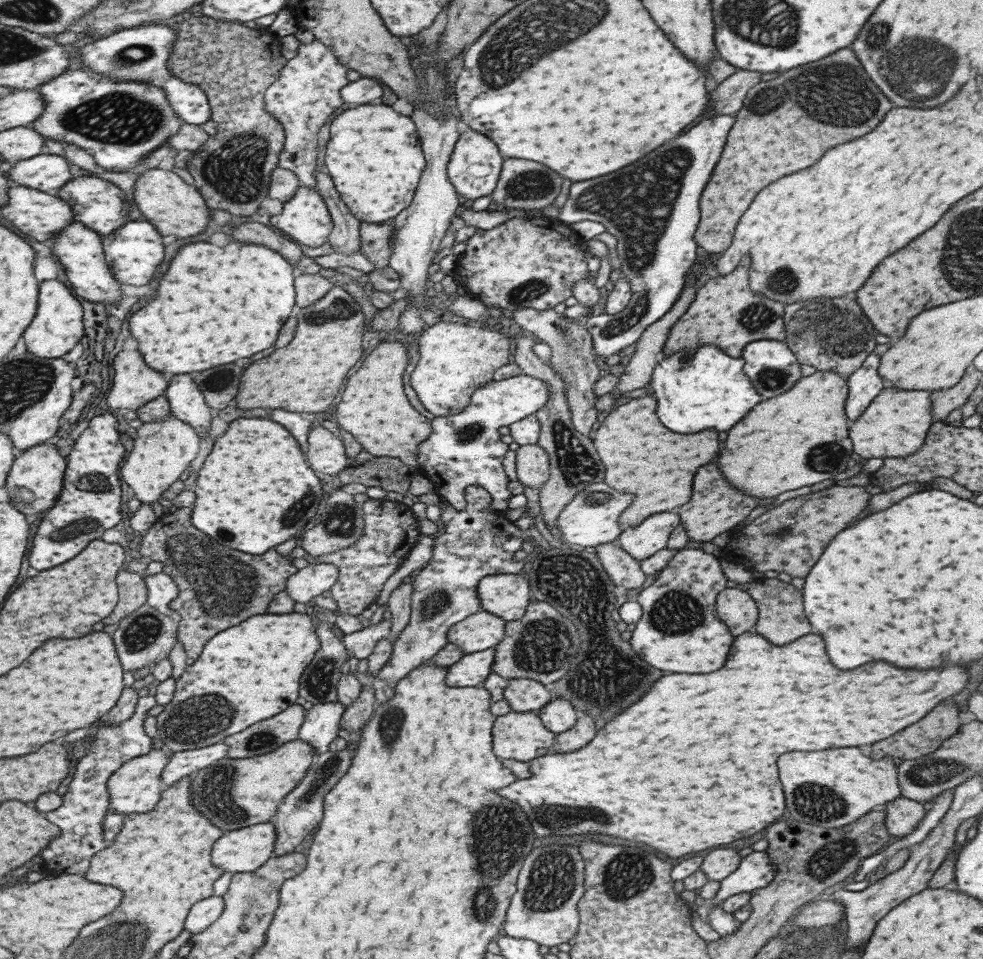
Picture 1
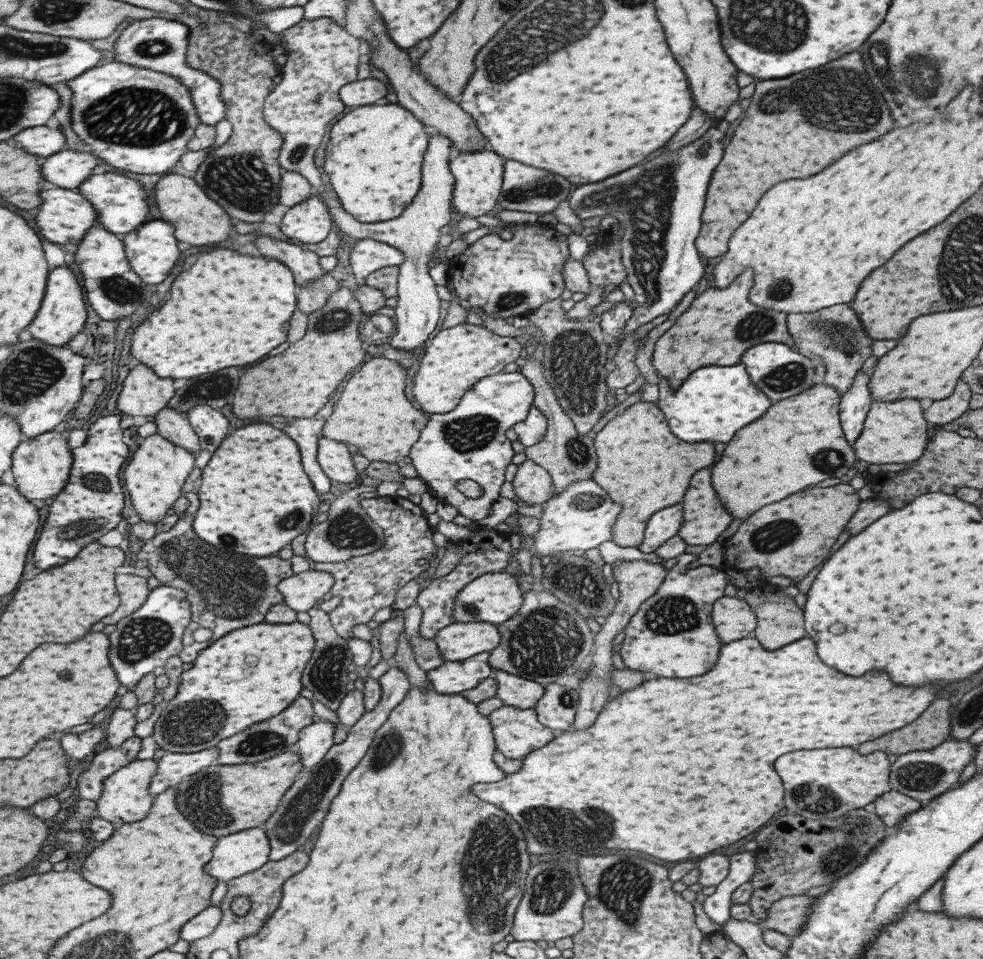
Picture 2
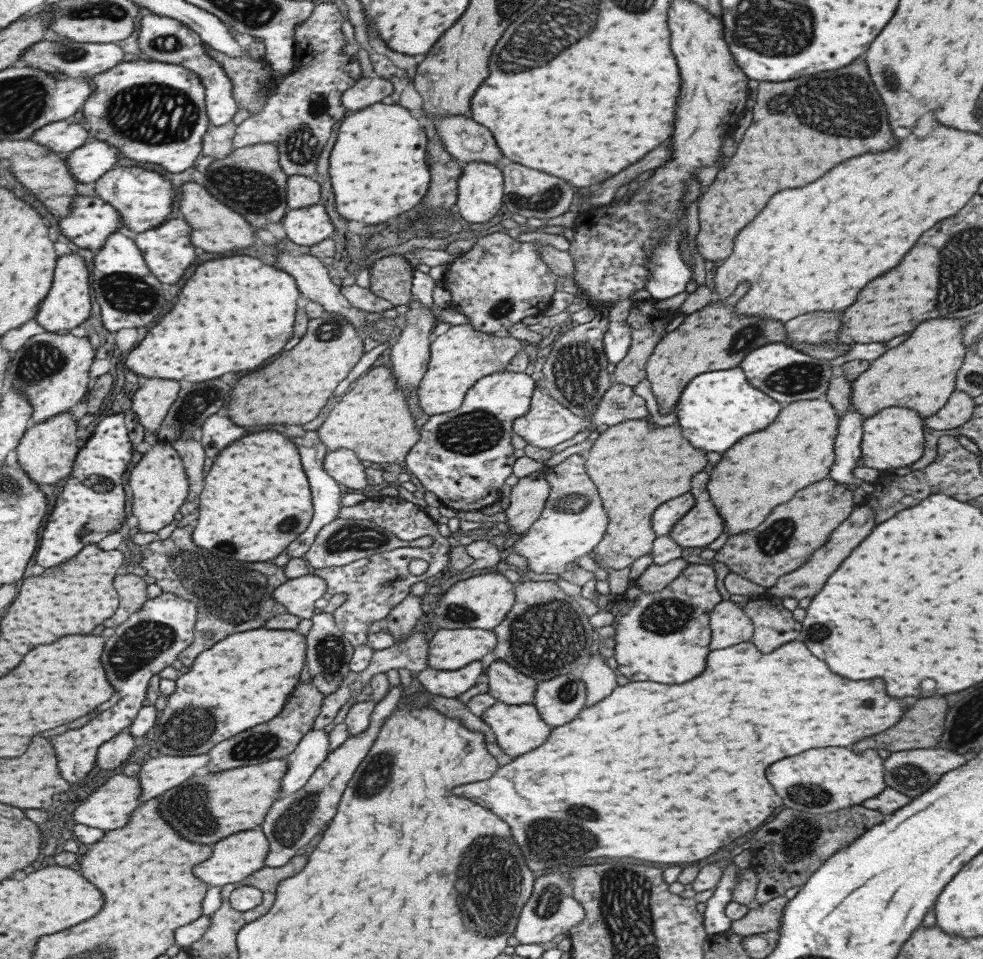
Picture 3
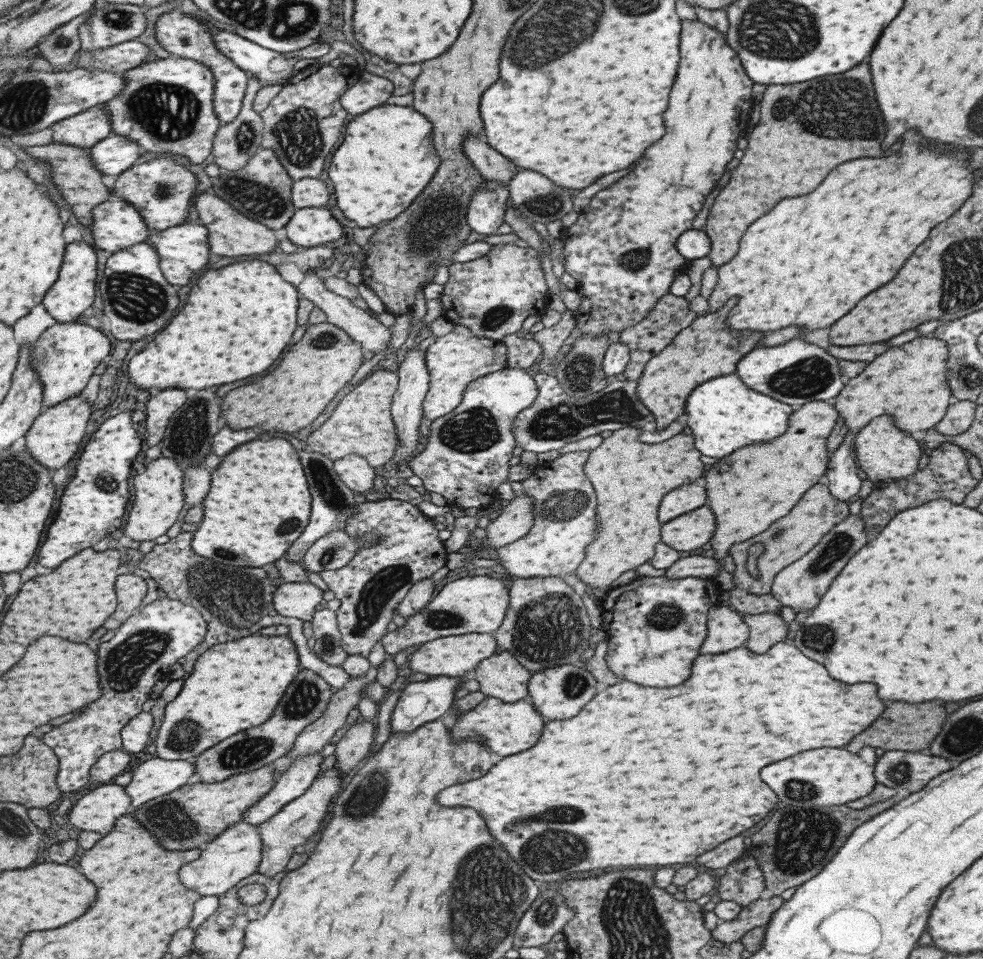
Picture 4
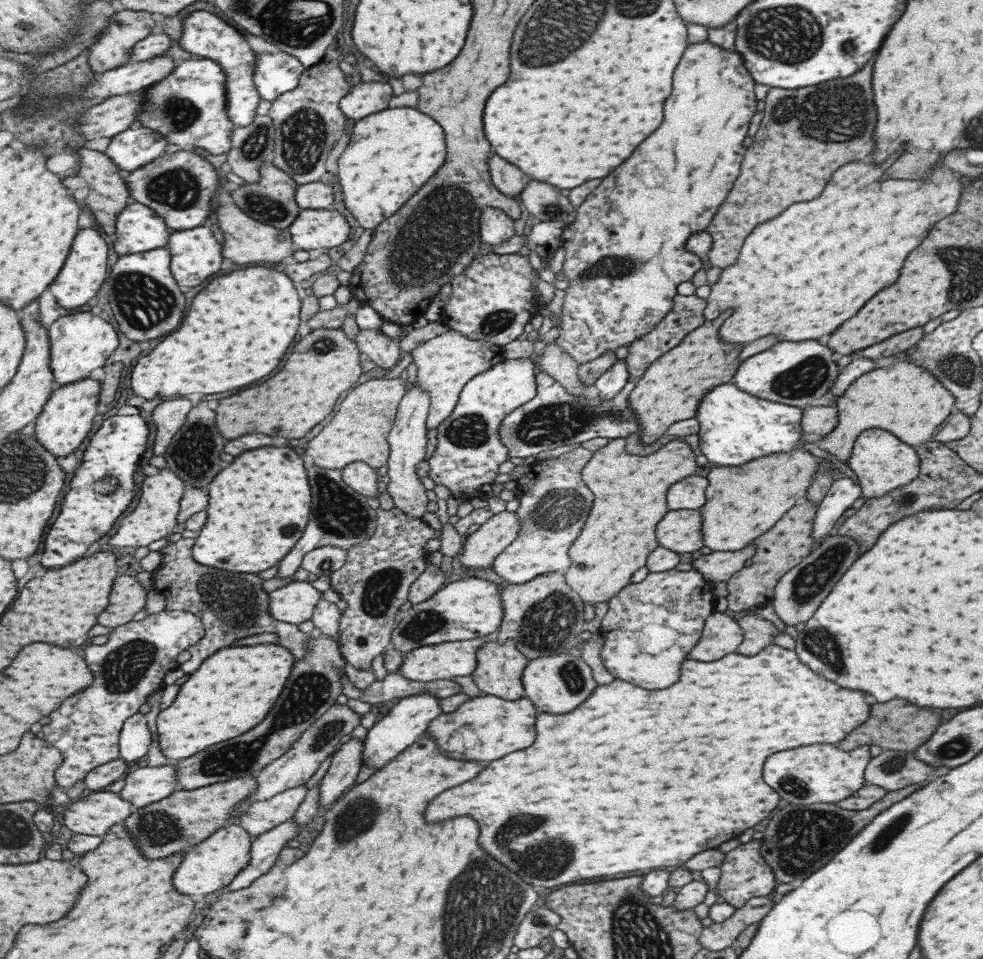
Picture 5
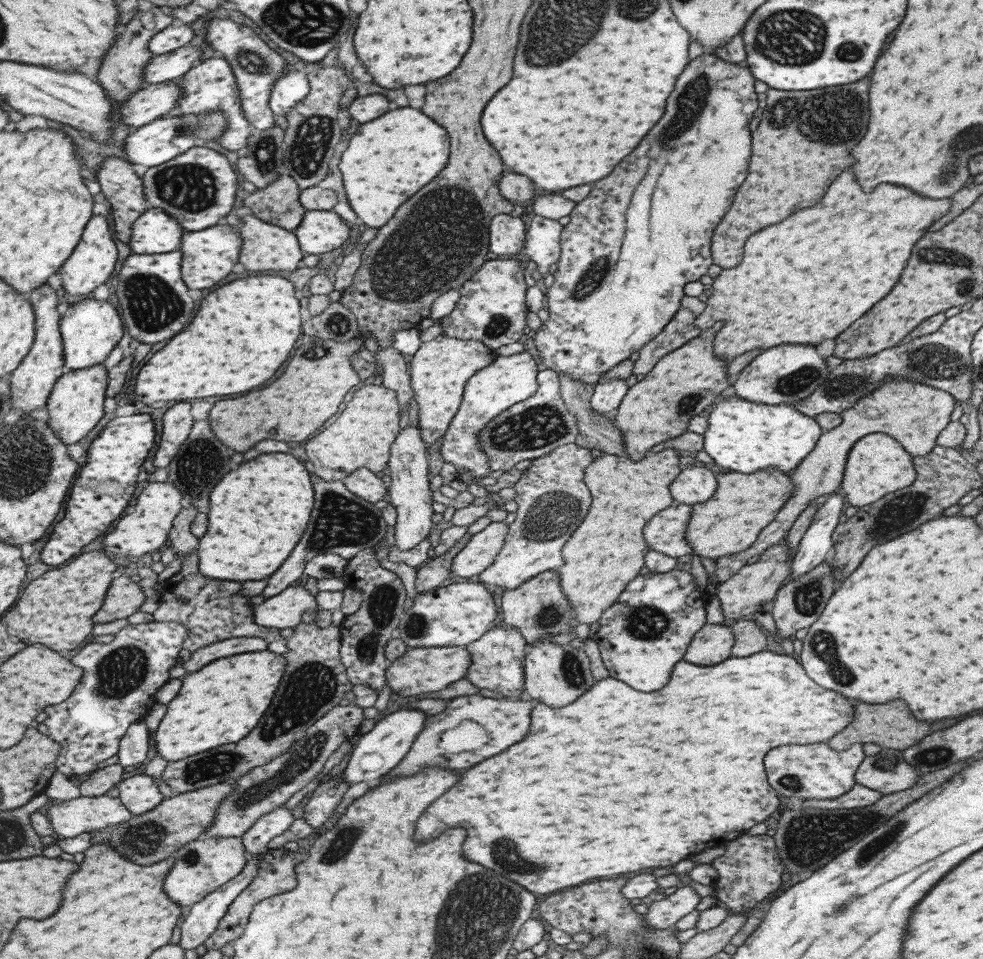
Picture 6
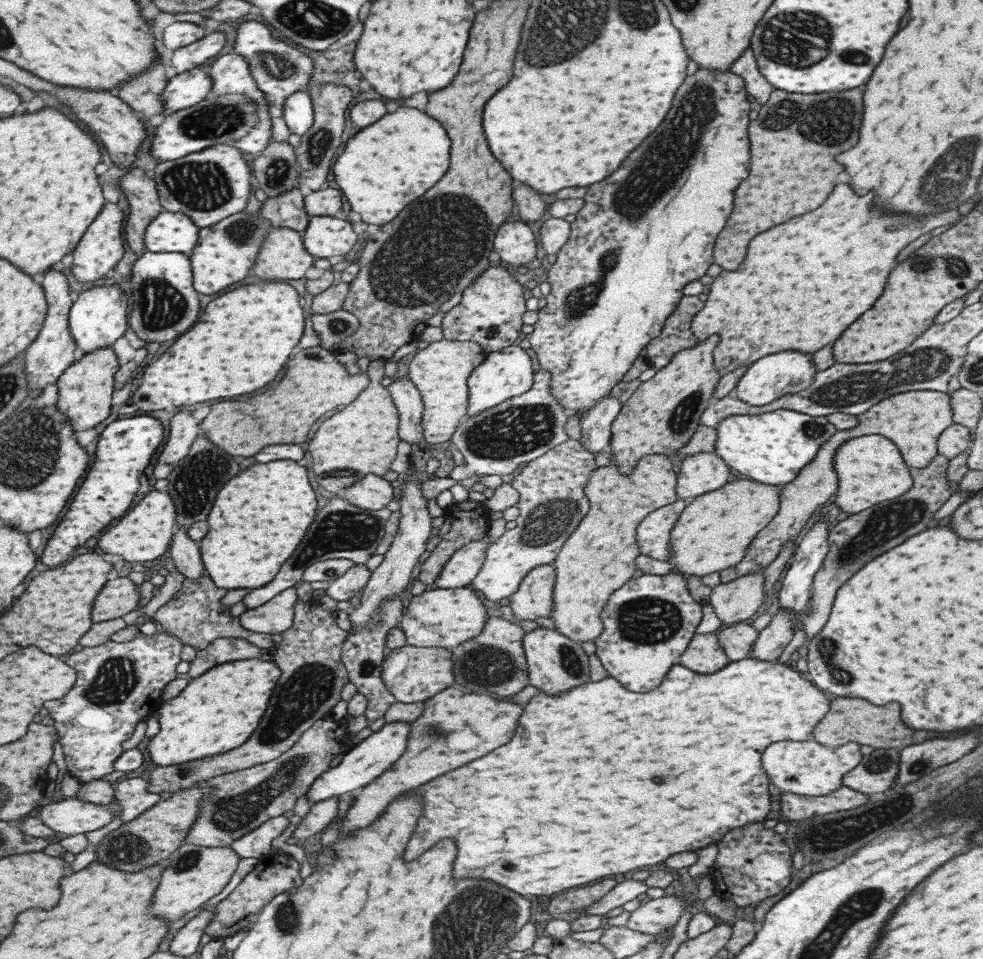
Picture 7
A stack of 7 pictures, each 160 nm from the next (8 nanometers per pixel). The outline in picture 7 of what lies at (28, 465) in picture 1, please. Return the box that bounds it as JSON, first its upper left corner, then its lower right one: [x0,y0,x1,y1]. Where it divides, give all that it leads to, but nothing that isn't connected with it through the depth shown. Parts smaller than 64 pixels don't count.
[57,346,120,432]

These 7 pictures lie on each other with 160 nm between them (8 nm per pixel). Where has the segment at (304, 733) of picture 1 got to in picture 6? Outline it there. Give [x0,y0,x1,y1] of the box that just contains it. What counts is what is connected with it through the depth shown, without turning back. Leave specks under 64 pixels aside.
[243,805,295,856]

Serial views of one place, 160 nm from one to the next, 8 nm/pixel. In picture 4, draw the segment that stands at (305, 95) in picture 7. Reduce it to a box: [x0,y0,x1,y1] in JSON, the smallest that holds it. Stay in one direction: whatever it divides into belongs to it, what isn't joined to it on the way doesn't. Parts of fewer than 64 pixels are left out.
[210,27,329,86]

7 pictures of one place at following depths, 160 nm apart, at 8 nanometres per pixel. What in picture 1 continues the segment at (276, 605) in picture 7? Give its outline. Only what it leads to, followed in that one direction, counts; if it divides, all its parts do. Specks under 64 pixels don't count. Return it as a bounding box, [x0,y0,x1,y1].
[286,562,338,604]

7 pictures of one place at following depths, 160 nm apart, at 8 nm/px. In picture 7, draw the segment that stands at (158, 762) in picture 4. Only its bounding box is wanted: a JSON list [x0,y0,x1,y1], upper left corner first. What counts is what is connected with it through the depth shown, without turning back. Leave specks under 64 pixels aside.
[115,777,161,823]

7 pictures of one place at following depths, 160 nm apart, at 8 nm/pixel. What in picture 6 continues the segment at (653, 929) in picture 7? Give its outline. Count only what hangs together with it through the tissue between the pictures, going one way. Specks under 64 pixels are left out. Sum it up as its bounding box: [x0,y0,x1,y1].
[643,884,699,929]

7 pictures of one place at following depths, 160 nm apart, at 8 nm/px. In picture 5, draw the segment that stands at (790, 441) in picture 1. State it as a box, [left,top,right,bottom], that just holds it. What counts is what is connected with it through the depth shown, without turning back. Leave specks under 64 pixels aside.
[699,406,838,551]

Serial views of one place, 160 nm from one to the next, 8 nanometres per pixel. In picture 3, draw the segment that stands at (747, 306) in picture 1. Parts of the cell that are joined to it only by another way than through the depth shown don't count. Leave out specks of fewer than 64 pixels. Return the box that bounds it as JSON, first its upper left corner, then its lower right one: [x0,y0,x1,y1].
[644,282,850,414]

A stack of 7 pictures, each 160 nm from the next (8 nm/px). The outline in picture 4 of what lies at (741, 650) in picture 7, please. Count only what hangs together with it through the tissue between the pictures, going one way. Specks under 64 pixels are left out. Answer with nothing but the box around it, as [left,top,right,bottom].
[741,613,787,654]

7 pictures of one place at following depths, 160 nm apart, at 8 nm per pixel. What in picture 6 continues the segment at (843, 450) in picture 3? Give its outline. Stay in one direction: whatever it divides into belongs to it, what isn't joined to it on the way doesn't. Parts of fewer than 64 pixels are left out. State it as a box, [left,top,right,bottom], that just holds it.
[788,490,845,580]

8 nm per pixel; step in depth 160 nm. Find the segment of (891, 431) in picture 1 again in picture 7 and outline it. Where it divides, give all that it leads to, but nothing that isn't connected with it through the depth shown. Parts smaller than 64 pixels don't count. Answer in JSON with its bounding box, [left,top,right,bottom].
[832,434,912,515]

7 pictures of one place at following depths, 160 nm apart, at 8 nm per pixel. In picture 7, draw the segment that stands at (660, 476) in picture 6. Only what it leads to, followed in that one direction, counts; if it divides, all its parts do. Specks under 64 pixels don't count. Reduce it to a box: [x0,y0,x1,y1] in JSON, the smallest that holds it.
[549,454,677,644]

